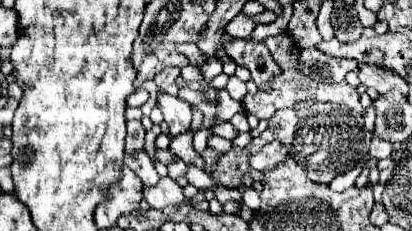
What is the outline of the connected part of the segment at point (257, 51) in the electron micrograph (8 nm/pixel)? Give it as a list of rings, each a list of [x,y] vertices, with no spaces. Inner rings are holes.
[[[252,38],[234,40],[226,46],[226,52],[236,64],[246,66],[250,70],[252,80],[258,84],[258,90],[270,90],[270,78],[282,72],[272,60],[268,48]]]

